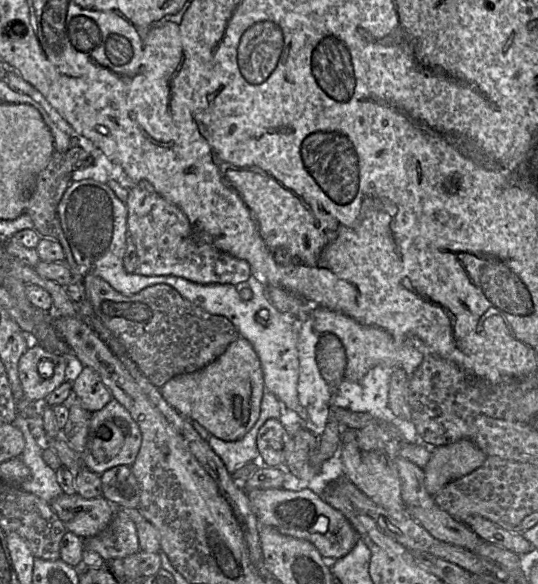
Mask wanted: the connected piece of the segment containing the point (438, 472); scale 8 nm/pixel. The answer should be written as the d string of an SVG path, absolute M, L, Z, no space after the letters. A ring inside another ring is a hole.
M468 439L430 447L430 451L430 459L423 471L425 489L431 496L451 480L480 467L486 459L486 454Z

